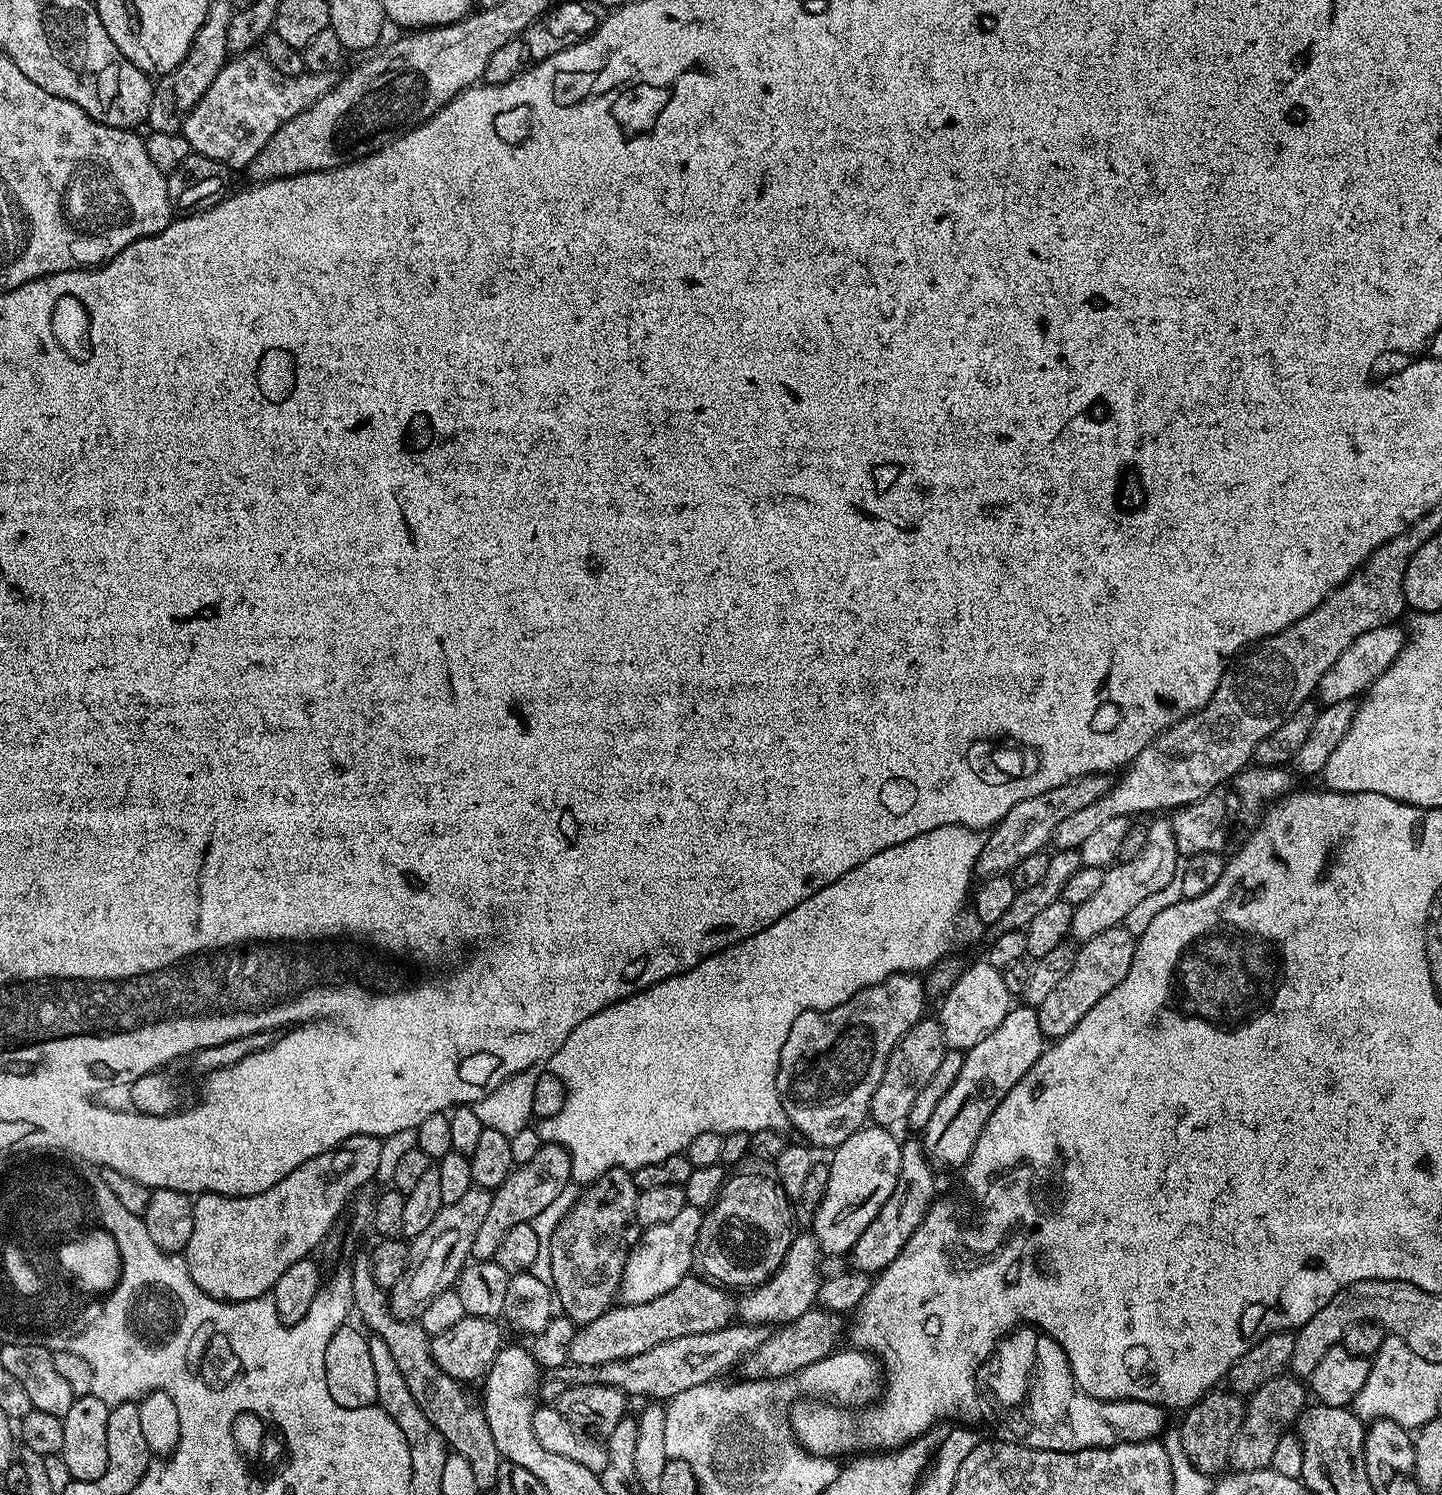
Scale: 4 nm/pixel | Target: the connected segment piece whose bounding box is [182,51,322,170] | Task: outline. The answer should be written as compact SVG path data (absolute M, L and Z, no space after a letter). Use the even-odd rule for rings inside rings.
M255 51L236 54L229 59L218 78L210 82L210 90L202 94L202 98L194 106L194 110L184 120L182 135L186 142L190 142L193 152L202 154L206 158L214 158L214 162L222 162L230 170L247 169L248 165L258 158L258 154L274 138L274 134L290 118L302 114L322 94L321 89L300 88L301 81L294 76L282 74L275 68L264 55L257 54Z

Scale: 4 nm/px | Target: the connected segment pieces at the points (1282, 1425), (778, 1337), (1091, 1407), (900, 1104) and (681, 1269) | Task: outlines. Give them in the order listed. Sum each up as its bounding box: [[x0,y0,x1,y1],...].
[[1230,1374,1309,1472],[738,1306,846,1380],[1040,1391,1167,1453],[868,1019,945,1126],[618,1206,701,1303]]

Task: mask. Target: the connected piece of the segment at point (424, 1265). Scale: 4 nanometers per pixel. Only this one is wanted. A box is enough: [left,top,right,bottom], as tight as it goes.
[390,1186,492,1320]

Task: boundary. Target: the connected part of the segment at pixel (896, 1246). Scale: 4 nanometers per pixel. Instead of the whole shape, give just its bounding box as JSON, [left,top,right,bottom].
[850,1139,936,1275]

